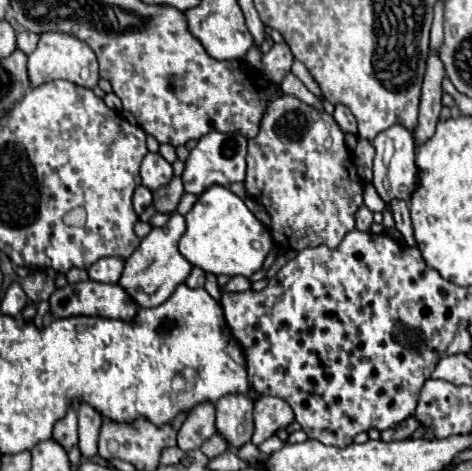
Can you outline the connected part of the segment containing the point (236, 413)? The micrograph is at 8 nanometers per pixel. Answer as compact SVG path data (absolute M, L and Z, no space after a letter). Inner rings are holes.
M226 394L216 402L216 428L234 448L240 448L252 436L252 410L254 410L254 402L246 394ZM242 422L246 422L248 428L244 434L238 434L238 426Z

